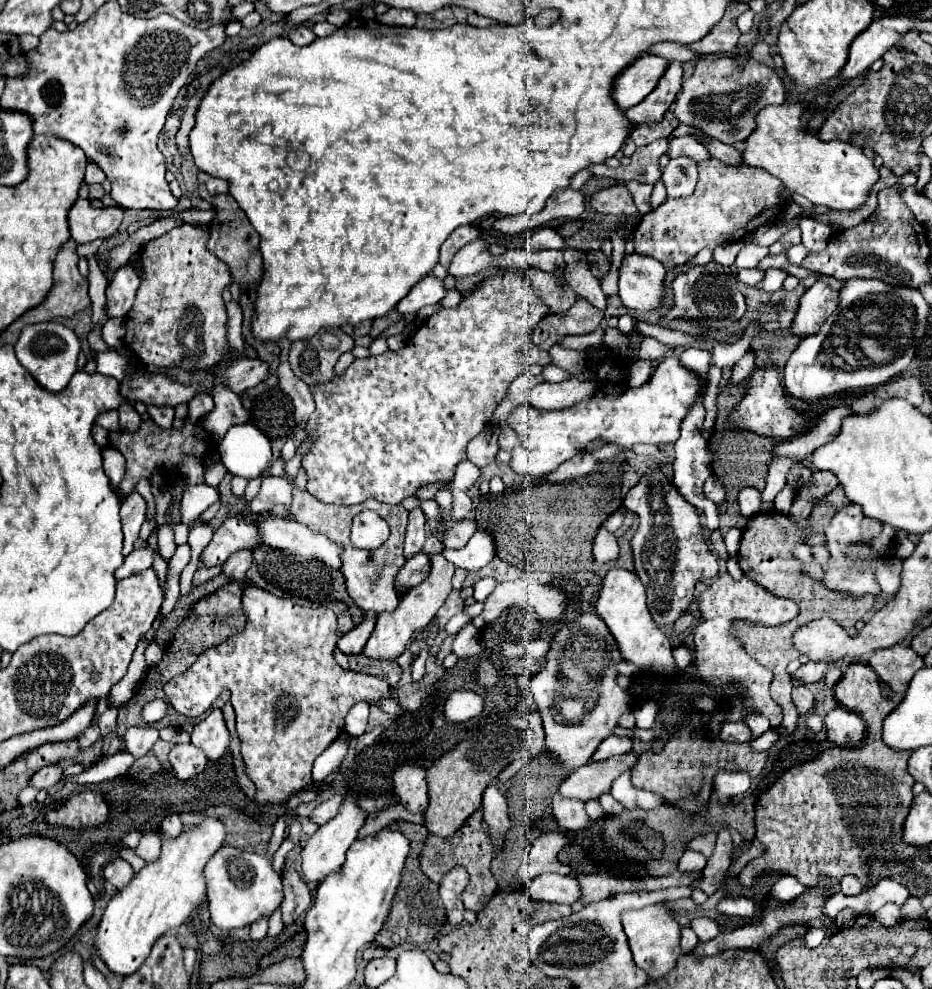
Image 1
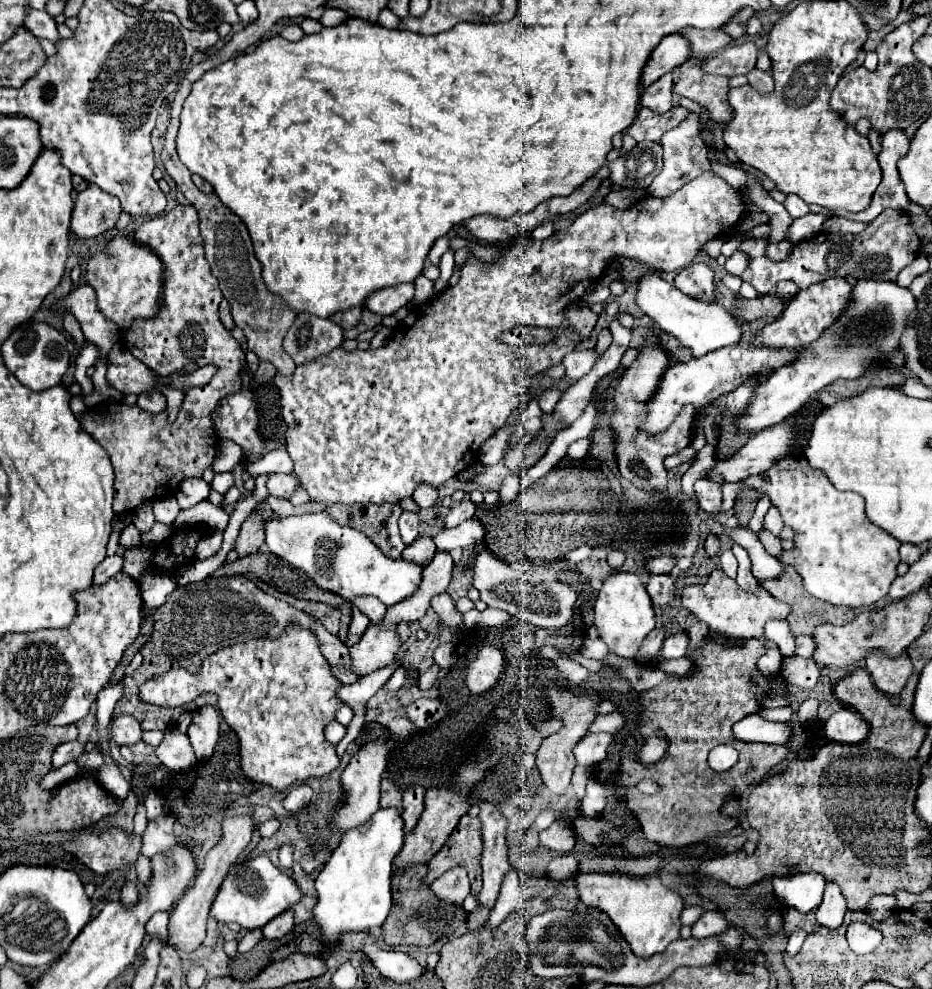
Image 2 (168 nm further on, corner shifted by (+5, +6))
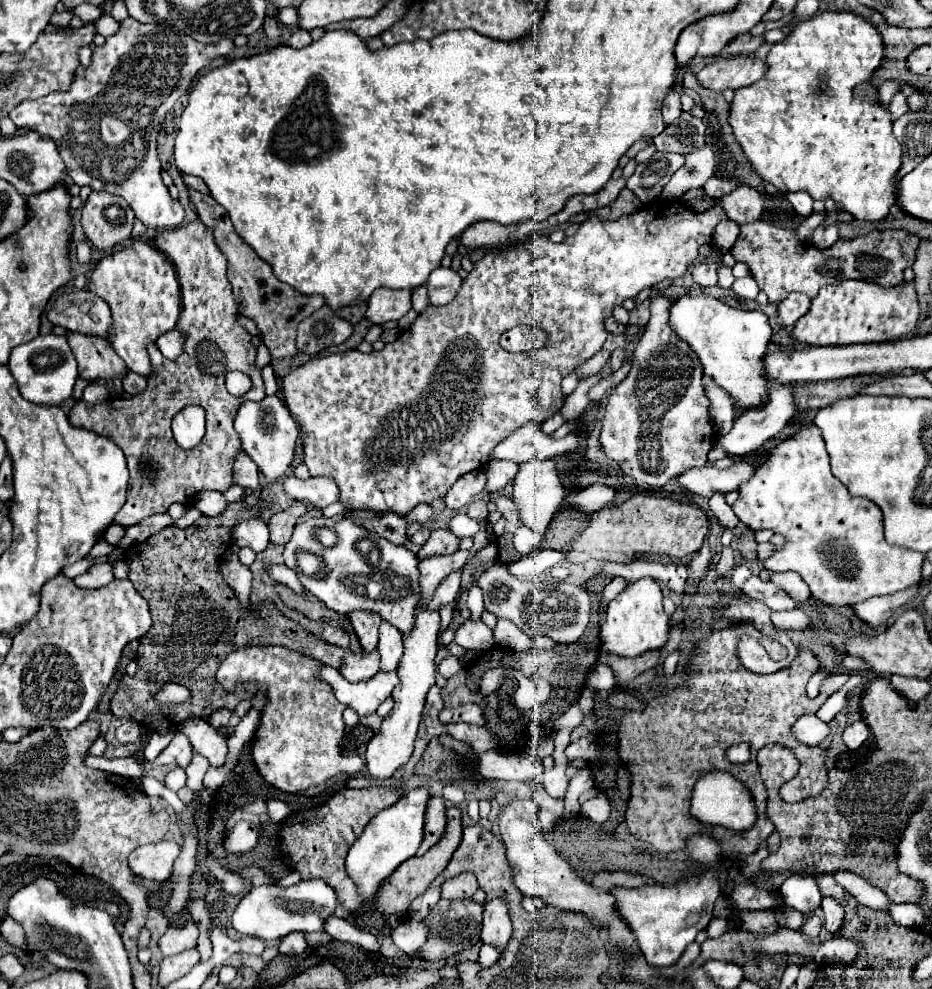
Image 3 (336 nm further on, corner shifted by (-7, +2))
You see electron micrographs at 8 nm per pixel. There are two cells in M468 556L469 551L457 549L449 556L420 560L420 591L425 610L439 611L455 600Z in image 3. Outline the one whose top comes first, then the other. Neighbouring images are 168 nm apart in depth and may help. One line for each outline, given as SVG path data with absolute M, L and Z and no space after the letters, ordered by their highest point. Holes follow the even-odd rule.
M457 549L449 556L432 556L420 560L420 591L423 602L429 602L434 597L435 589L441 585L446 576L466 566L468 556L469 551Z
M462 570L452 572L446 576L438 588L435 589L434 597L429 602L425 602L425 610L441 610L448 604L451 604L457 597L462 580Z

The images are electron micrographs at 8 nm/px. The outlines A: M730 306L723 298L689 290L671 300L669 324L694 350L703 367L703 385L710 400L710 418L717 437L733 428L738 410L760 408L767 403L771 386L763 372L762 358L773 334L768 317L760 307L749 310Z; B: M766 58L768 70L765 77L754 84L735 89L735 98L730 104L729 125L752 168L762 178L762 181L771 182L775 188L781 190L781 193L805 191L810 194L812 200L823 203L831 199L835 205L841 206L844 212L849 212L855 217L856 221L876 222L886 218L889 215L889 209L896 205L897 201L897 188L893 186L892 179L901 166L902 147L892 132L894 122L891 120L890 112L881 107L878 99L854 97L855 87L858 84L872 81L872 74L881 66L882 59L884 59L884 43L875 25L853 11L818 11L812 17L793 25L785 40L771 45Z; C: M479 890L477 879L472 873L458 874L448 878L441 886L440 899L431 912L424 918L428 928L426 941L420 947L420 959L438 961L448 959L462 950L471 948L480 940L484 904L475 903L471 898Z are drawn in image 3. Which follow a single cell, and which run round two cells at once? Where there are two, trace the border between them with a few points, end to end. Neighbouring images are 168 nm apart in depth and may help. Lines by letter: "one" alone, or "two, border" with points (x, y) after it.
A: two, border (704, 375), (708, 375), (727, 393), (731, 403), (737, 410)
B: one
C: two, border (440, 899), (455, 898), (470, 899)

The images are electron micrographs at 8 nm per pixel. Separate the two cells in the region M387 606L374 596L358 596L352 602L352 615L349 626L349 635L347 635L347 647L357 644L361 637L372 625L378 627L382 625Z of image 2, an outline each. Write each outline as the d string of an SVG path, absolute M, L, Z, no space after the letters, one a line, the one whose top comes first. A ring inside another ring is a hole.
M358 596L352 602L352 606L359 608L361 612L368 618L370 625L378 627L382 625L385 613L387 612L387 606L379 599L375 599L374 596Z
M352 606L349 635L347 635L346 640L347 647L357 644L369 626L370 622L368 622L368 618L366 618L363 612L356 608L356 606Z

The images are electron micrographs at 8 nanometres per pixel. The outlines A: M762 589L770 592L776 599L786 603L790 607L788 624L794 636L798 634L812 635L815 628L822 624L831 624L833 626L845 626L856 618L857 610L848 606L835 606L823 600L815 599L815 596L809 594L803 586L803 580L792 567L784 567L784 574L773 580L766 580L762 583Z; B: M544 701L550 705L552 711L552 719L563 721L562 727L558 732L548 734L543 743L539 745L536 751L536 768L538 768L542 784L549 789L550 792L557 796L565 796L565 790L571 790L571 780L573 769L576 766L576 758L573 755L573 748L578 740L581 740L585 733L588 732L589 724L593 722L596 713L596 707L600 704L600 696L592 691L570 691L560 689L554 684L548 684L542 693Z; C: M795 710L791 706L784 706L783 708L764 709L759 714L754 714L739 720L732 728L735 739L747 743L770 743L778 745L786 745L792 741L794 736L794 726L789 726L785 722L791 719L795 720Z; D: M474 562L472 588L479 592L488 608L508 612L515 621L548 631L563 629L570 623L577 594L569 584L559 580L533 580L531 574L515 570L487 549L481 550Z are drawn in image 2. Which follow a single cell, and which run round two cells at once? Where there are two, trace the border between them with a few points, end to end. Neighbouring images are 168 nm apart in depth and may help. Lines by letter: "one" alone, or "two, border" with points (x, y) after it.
A: one
B: one
C: two, border (758, 714), (766, 719), (784, 722)
D: one

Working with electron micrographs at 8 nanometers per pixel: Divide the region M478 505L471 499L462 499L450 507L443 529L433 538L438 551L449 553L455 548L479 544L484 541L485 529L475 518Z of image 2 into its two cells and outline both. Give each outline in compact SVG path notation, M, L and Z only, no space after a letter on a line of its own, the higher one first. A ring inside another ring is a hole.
M462 499L459 503L454 503L450 507L447 517L445 517L445 528L454 528L454 526L462 524L464 520L475 517L478 505L471 502L471 499Z
M468 518L454 528L445 528L433 538L438 551L449 553L455 548L479 544L484 541L485 529L477 518Z

